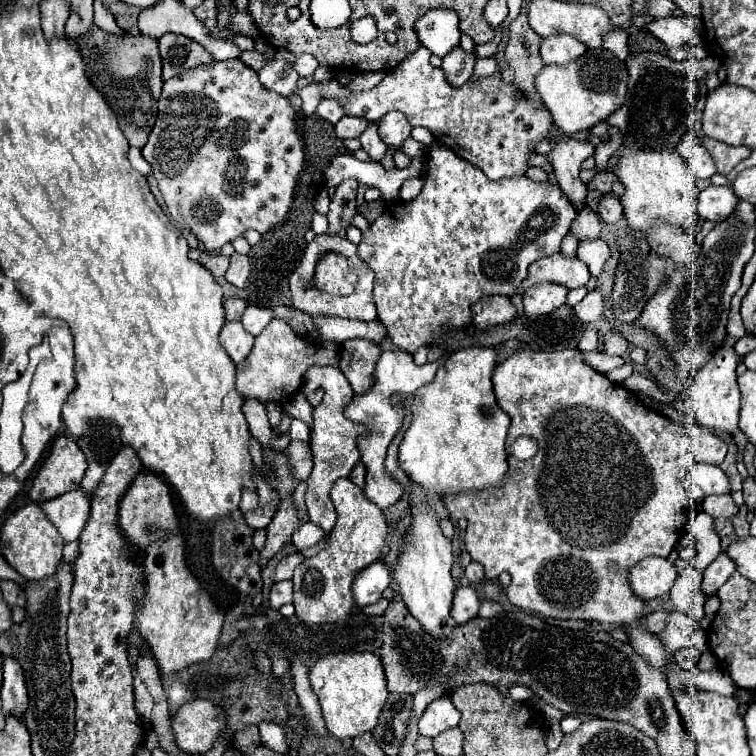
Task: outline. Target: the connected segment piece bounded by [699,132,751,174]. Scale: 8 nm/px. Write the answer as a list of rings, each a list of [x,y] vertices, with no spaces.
[[[699,132],[701,136],[701,142],[703,142],[703,148],[711,154],[713,162],[715,162],[715,168],[719,174],[729,174],[729,170],[733,166],[737,166],[741,160],[745,160],[751,150],[745,150],[745,146],[725,146],[713,138],[707,138],[703,132]]]

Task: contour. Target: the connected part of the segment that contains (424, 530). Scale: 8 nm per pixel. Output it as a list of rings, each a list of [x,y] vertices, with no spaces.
[[[423,508],[419,514],[413,514],[411,530],[407,540],[411,546],[405,546],[405,552],[397,560],[397,568],[393,572],[393,580],[399,586],[399,594],[409,608],[409,612],[419,620],[425,634],[433,638],[449,638],[457,622],[451,616],[451,604],[455,596],[455,580],[451,576],[453,566],[453,550],[451,542],[439,530],[439,518],[431,508]]]

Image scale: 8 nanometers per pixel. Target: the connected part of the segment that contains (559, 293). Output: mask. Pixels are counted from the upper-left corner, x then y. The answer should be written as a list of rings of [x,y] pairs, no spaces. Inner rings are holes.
[[[543,282],[541,286],[533,286],[523,294],[523,304],[525,304],[525,316],[527,318],[539,318],[543,314],[549,314],[553,310],[557,310],[559,306],[565,304],[567,298],[565,286],[557,286],[557,284],[549,284]]]

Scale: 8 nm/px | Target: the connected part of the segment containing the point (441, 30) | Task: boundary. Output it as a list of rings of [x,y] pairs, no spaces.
[[[429,10],[415,22],[415,32],[419,36],[419,42],[435,56],[443,58],[459,46],[459,18],[453,10]]]

